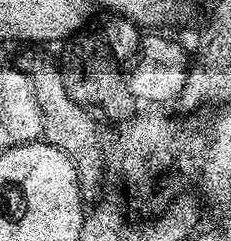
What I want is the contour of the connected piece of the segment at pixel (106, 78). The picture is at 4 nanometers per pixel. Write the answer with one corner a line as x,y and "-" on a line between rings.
82,30
65,46
65,64
63,60
60,70
63,74
63,86
67,86
67,94
71,94
71,102
83,106
102,121
103,119
121,120
120,122
132,120
135,115
133,109
135,101
129,89
126,73
111,54
109,47
105,45
104,39
100,35
92,36
89,30

